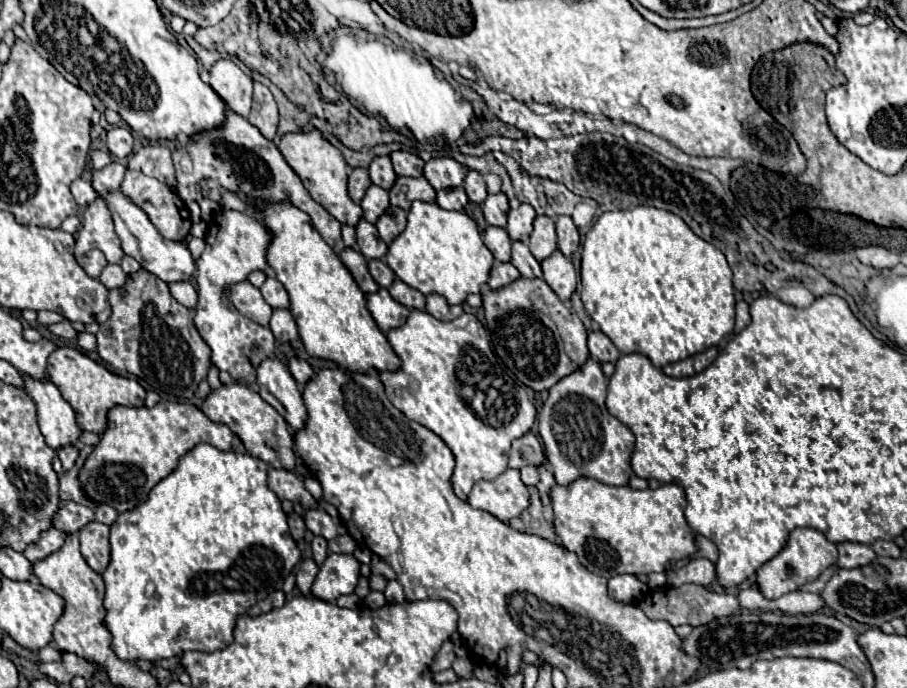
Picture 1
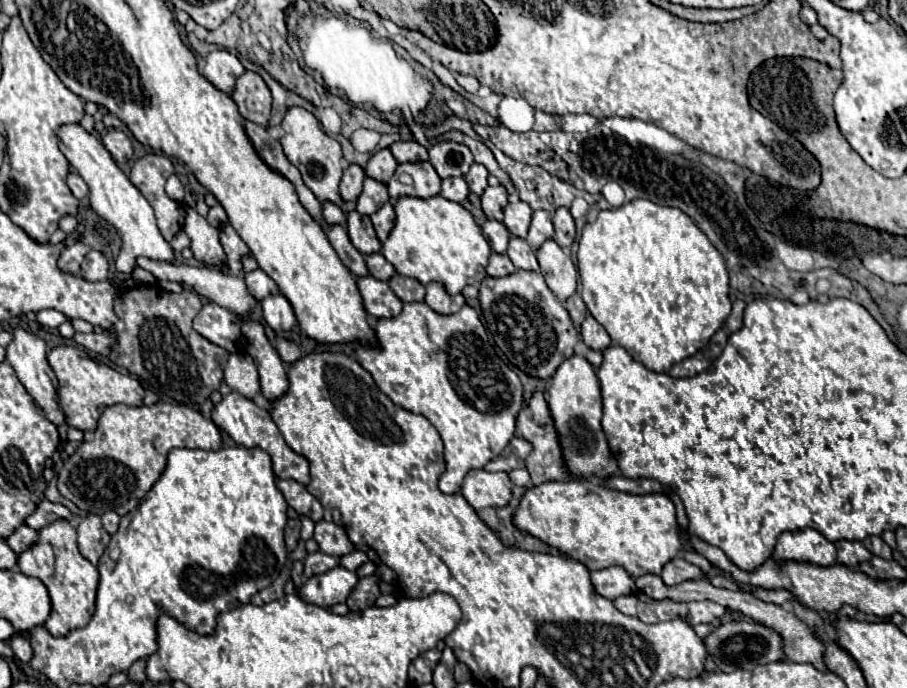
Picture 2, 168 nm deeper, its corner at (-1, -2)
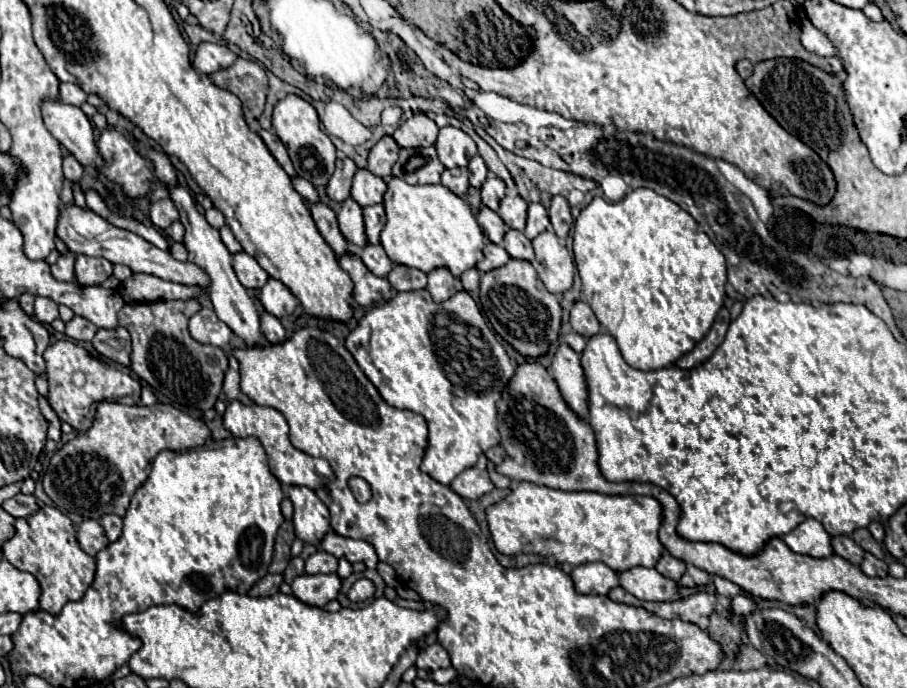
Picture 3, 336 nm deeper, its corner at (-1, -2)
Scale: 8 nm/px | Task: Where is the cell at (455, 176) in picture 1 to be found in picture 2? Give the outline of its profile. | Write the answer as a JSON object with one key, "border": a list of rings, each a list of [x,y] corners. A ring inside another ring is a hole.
{"border":[[[440,141],[430,147],[430,163],[434,165],[436,173],[446,179],[466,175],[470,165],[474,163],[474,157],[466,145],[454,141]]]}

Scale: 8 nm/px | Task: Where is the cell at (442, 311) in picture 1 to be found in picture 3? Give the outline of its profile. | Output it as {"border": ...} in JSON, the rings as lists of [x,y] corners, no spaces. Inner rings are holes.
{"border":[[[434,269],[428,273],[428,293],[434,301],[446,301],[452,297],[452,293],[458,293],[462,289],[460,279],[454,279],[448,269]]]}

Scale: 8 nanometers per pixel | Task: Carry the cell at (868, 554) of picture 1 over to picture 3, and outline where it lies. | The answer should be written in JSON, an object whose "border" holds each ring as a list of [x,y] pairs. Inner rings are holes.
{"border":[[[838,535],[838,537],[832,537],[832,547],[834,547],[834,553],[840,555],[842,559],[850,561],[852,565],[860,565],[864,561],[864,549],[860,549],[850,537],[846,535]]]}

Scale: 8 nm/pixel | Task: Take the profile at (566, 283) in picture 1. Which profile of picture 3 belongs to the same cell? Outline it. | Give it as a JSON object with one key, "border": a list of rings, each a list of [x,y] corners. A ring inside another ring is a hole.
{"border":[[[554,231],[540,233],[534,241],[536,267],[542,283],[550,293],[564,293],[572,287],[574,281],[574,259],[568,253],[562,239],[556,237]]]}

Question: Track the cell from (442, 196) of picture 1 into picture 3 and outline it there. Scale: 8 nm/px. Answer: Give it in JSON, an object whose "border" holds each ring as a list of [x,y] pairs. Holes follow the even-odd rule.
{"border":[[[456,167],[456,169],[446,169],[446,171],[442,173],[442,185],[448,187],[448,189],[450,189],[452,193],[456,193],[458,197],[466,195],[466,191],[468,191],[468,187],[470,187],[470,183],[468,183],[468,169],[460,169],[460,167]]]}

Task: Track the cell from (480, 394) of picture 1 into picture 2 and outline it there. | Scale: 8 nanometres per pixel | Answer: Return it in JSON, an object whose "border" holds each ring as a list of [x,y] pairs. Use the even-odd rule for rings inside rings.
{"border":[[[424,301],[404,303],[400,315],[378,319],[374,333],[376,345],[362,343],[356,347],[358,363],[374,377],[376,385],[392,399],[394,405],[424,415],[438,429],[444,441],[446,463],[446,469],[438,479],[438,487],[444,493],[458,493],[466,473],[470,469],[482,469],[490,459],[498,457],[514,437],[516,413],[524,405],[518,375],[496,355],[488,331],[470,305],[464,305],[458,313],[440,315]]]}

